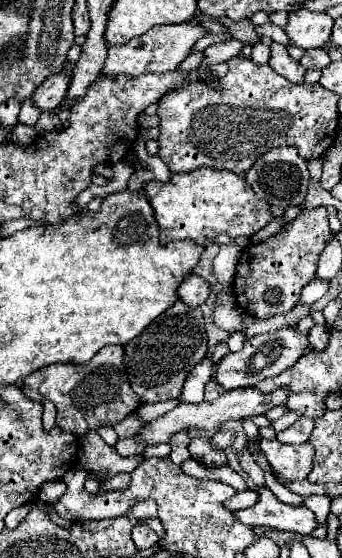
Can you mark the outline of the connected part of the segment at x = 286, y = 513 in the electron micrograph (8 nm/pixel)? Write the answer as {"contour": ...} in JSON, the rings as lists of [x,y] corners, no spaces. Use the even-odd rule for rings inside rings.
{"contour":[[[259,488],[261,500],[245,510],[237,512],[237,520],[243,524],[265,524],[275,530],[287,530],[297,534],[311,534],[317,528],[315,514],[305,506],[291,506],[281,500],[267,488]]]}

